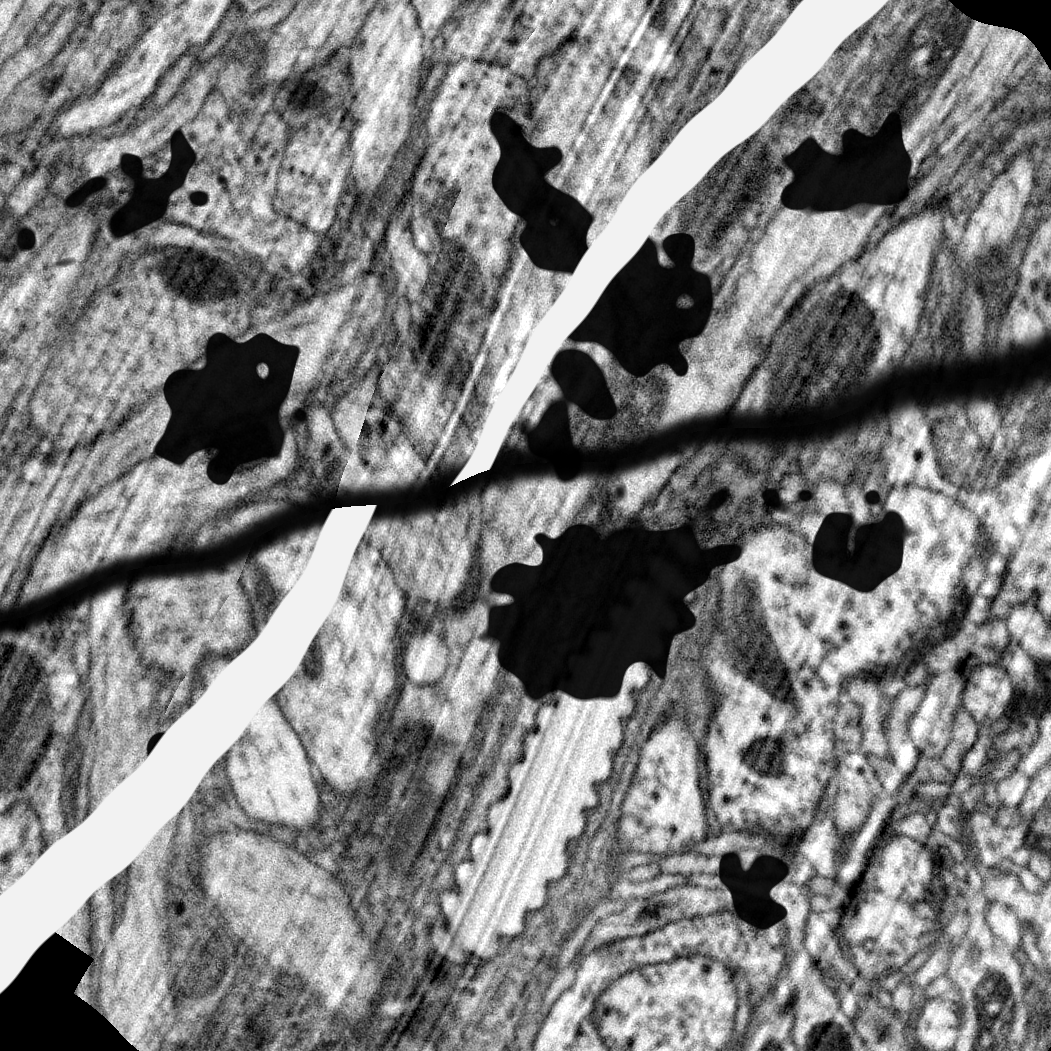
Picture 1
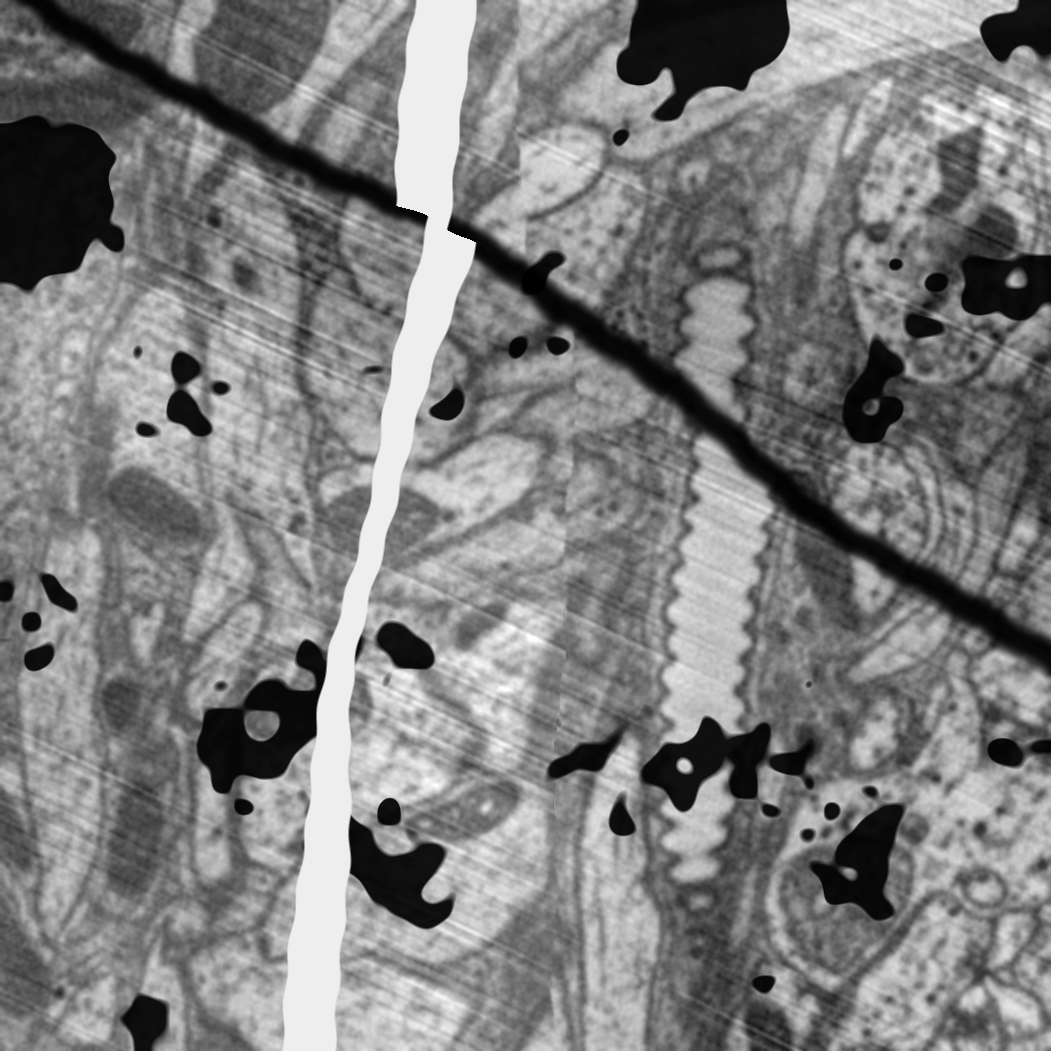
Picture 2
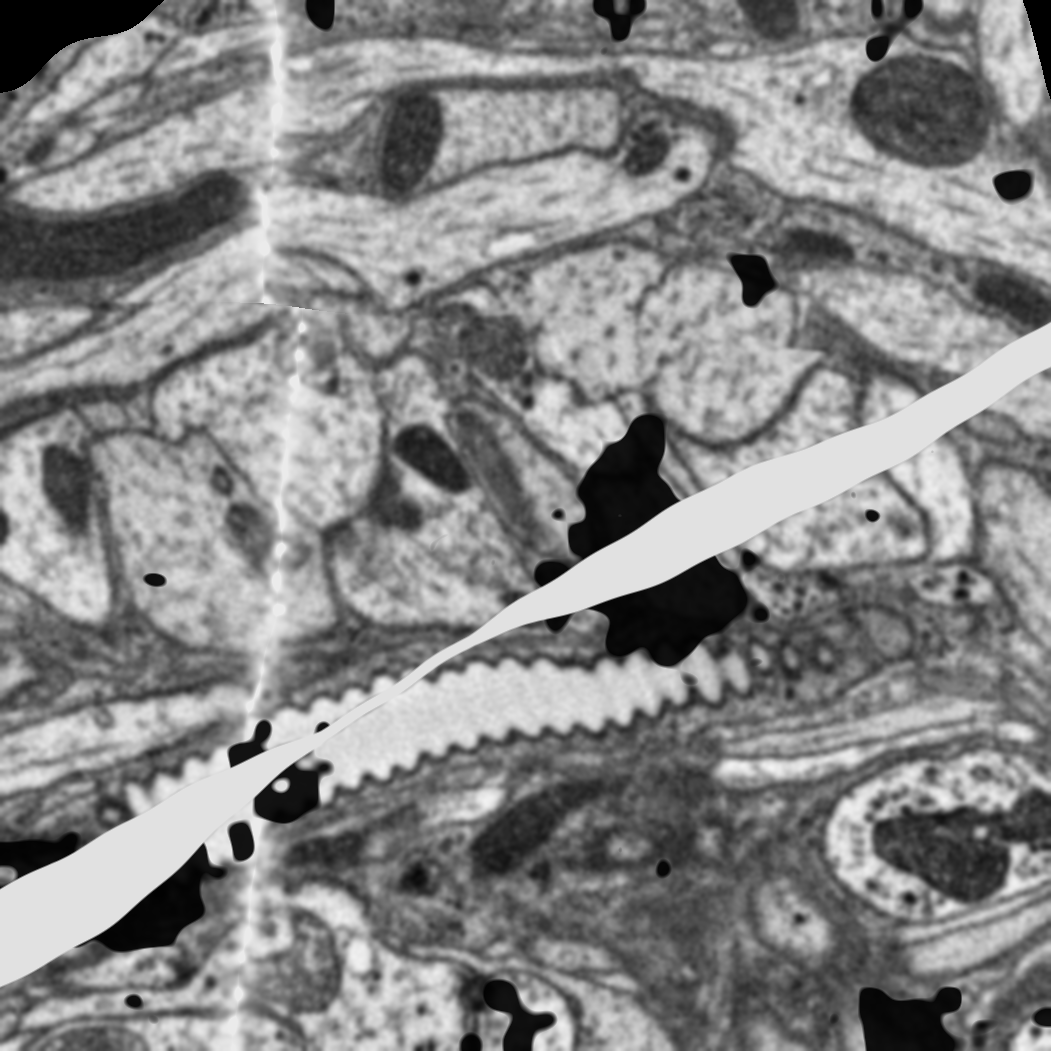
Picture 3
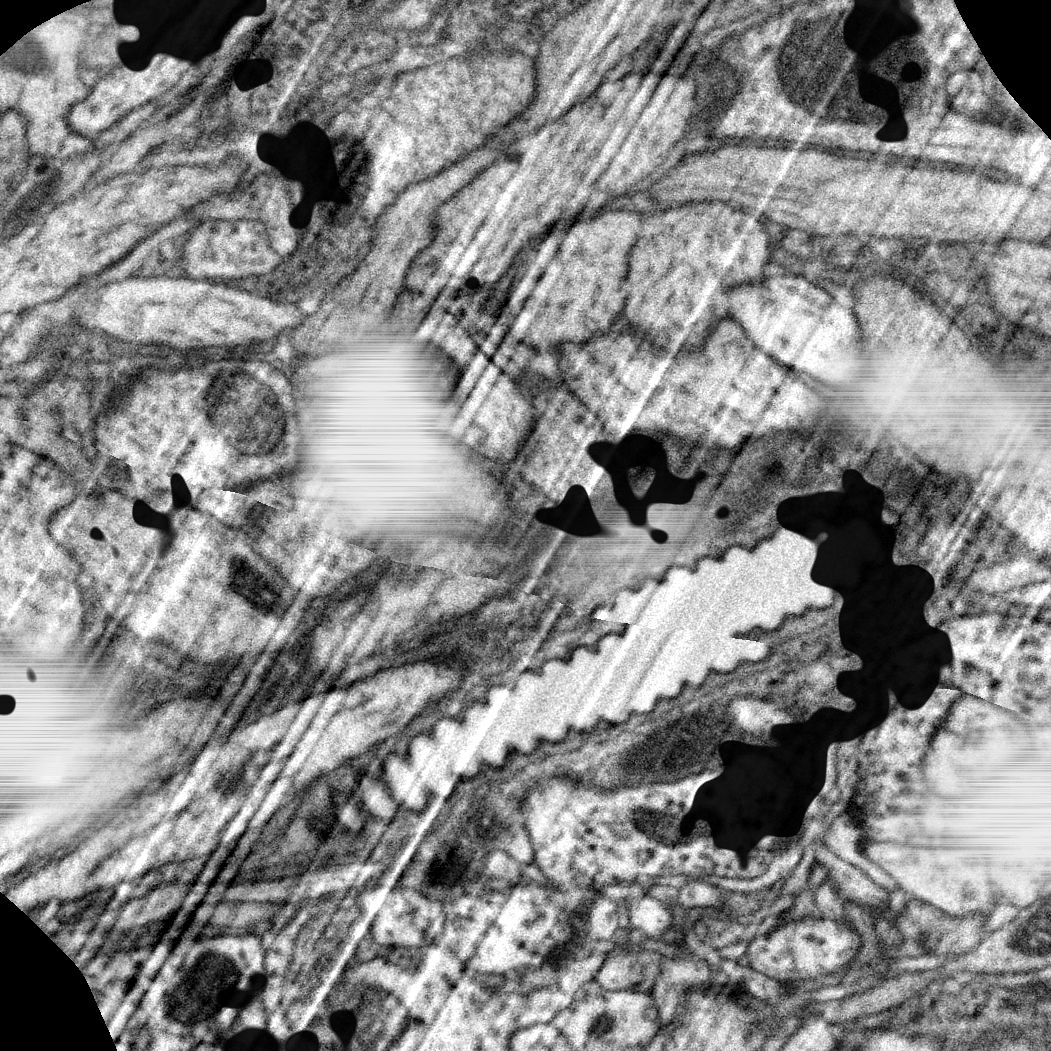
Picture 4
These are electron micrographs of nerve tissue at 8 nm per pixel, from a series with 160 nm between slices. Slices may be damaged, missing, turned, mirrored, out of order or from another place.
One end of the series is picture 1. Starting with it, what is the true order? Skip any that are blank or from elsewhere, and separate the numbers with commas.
1, 4, 2, 3

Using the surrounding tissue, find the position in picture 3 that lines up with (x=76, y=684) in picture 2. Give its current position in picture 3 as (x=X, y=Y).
(x=217, y=148)

